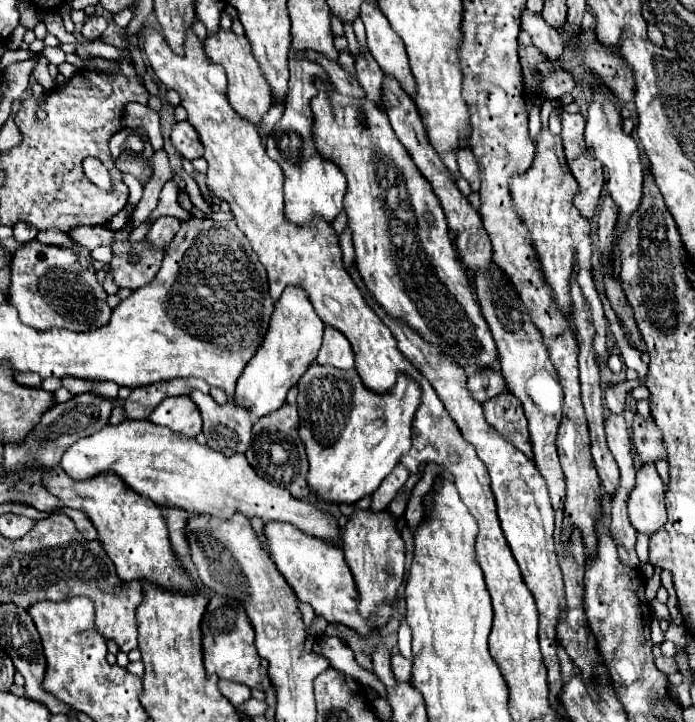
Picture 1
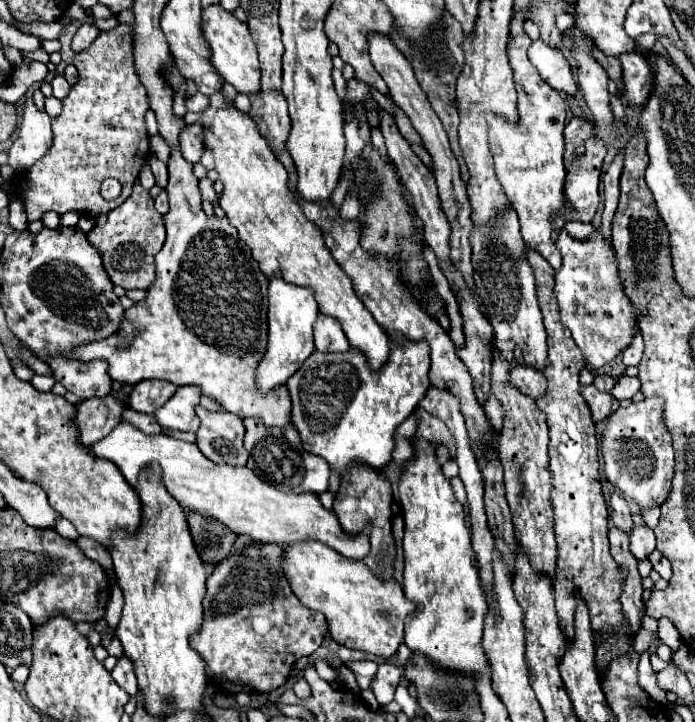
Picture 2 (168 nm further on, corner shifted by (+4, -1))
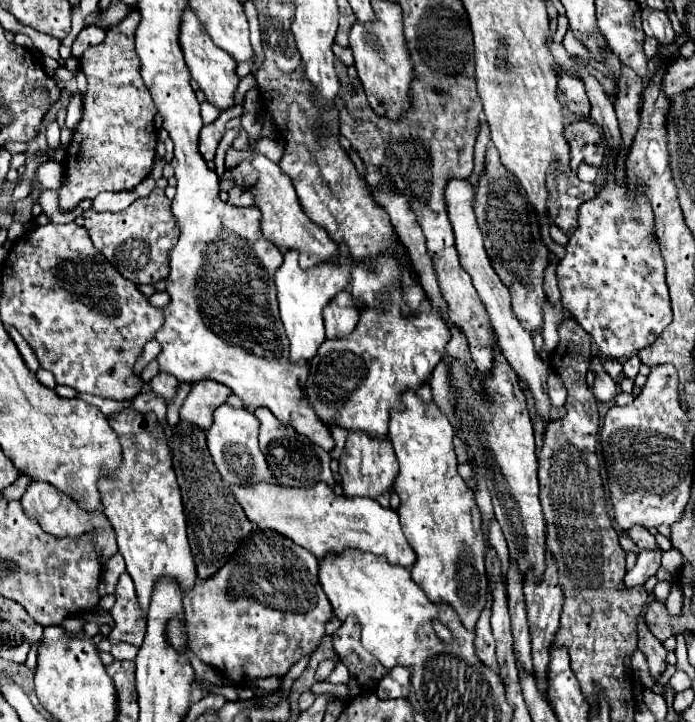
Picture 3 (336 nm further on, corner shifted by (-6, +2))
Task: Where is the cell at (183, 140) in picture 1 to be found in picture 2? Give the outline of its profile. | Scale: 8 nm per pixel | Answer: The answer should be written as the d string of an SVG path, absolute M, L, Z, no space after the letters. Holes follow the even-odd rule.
M193 124L193 126L187 126L181 136L179 136L179 142L181 142L181 152L183 156L195 164L201 160L203 156L203 138L201 138L201 124Z

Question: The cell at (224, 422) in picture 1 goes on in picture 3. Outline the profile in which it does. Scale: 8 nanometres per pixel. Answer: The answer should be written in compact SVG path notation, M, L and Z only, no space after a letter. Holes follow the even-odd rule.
M229 405L217 407L213 417L215 417L213 425L207 431L207 445L209 445L209 453L215 461L221 477L229 485L233 485L233 483L259 483L259 481L275 483L275 479L271 479L271 471L267 471L265 455L259 451L259 443L257 443L259 419L253 413L249 413L247 409L233 409Z

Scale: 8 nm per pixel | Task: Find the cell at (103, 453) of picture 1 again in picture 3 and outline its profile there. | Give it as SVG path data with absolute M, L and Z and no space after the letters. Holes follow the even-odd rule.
M261 481L253 485L231 485L231 493L251 523L287 535L297 545L309 549L315 557L323 557L327 551L363 549L387 557L393 565L411 567L415 563L415 553L401 531L399 515L393 509L381 507L373 499L337 497L327 483L293 489Z

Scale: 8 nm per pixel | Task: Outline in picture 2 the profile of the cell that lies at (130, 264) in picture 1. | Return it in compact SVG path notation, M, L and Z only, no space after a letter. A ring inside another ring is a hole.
M139 180L133 186L131 196L107 214L105 224L97 224L87 232L87 240L101 254L103 268L107 270L113 284L133 290L147 290L155 280L155 254L161 250L165 242L165 224L163 216L155 210L153 198L147 190L141 188Z

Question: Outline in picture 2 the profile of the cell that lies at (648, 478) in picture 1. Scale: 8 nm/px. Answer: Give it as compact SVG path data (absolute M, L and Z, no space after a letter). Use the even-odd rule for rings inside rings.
M635 526L629 540L631 540L631 554L637 560L649 558L649 554L655 550L655 534L649 526Z

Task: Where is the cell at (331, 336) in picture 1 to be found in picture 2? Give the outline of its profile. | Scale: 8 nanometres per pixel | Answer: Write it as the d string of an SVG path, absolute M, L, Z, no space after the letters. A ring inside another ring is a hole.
M319 314L317 322L315 322L315 348L319 352L345 352L345 350L349 350L347 336L345 336L341 324L337 322L337 318L333 320L331 316Z

